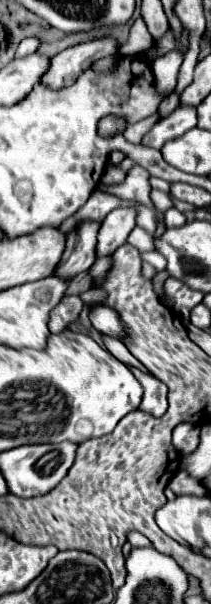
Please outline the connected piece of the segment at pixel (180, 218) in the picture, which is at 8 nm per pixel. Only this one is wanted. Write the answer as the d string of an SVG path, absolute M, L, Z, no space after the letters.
M167 209L165 213L163 213L163 219L165 219L165 225L167 227L179 227L179 225L185 225L185 215L183 213L179 213L177 209Z

